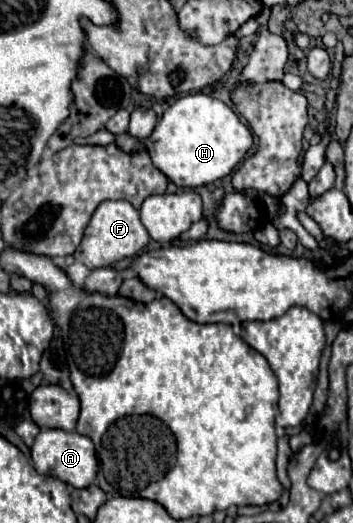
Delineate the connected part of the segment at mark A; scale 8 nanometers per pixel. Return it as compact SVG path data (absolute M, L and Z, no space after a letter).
M63 429L41 431L35 437L35 443L31 447L31 459L33 459L33 467L39 475L57 477L75 489L89 487L99 469L97 457L95 457L95 447L93 447L91 439L87 439L85 435L79 435L77 431L63 431Z

